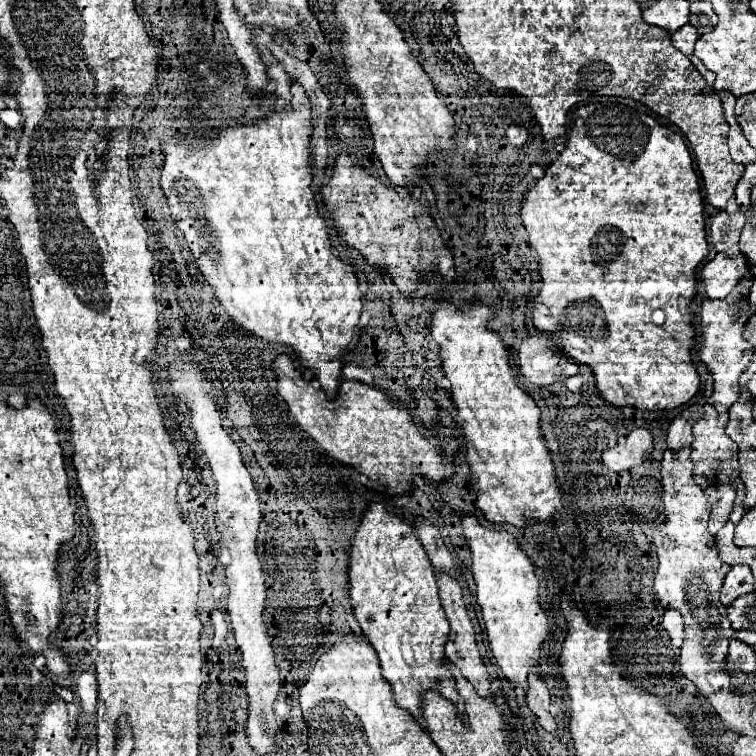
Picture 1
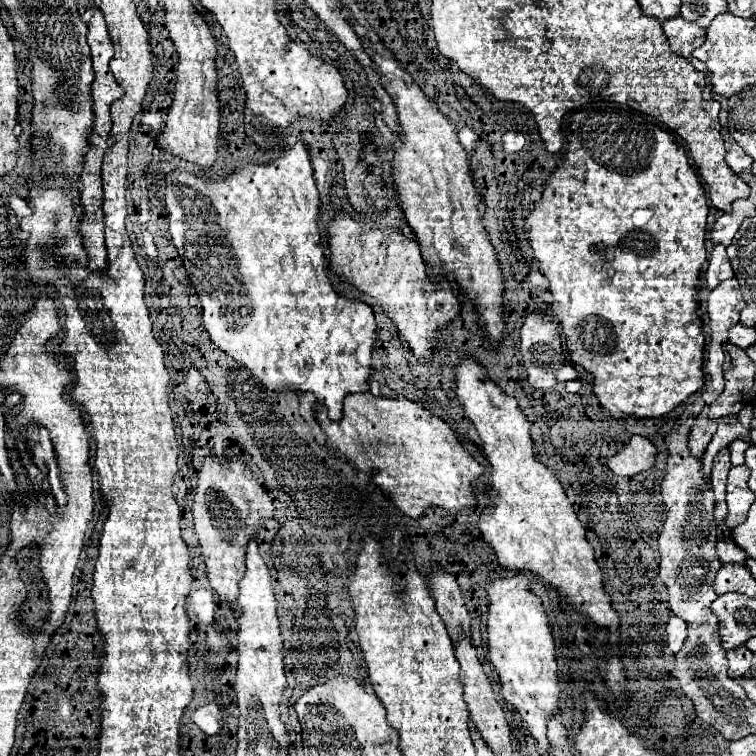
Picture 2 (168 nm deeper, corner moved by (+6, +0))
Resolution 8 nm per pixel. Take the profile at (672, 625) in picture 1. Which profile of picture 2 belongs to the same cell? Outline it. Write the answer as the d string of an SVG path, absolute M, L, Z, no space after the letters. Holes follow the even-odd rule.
M669 616L667 626L665 626L665 632L667 632L669 650L673 654L677 654L679 648L683 646L683 640L687 638L687 624L681 618L677 618L677 616Z

